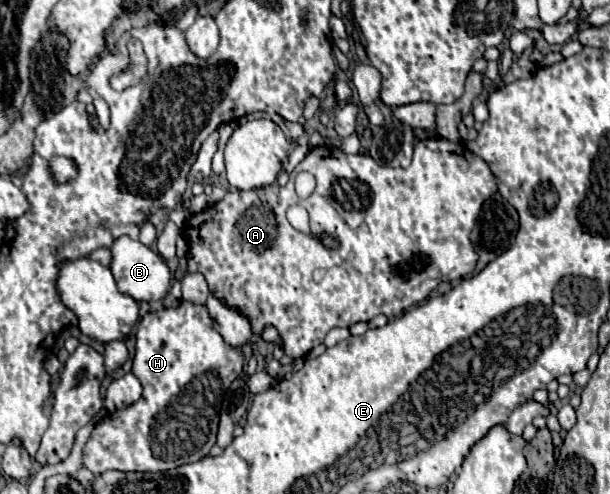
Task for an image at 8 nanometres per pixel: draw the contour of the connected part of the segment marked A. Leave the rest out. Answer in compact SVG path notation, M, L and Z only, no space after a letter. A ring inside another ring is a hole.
M426 138L422 140L416 148L414 148L414 158L410 162L408 168L386 168L386 166L378 166L370 156L362 156L362 154L356 154L356 156L350 156L350 154L344 154L340 148L336 146L318 146L318 148L312 148L306 158L296 166L296 170L290 174L290 180L286 184L286 188L276 188L276 198L272 200L266 200L264 198L264 192L262 190L254 190L254 192L228 192L224 196L222 202L216 202L212 204L208 210L200 212L200 214L194 214L186 226L184 226L184 236L186 240L190 240L190 250L188 250L188 272L202 272L206 276L206 282L208 286L216 292L216 296L232 306L232 308L238 308L242 310L250 322L252 322L252 330L254 330L254 336L252 336L252 342L256 342L258 334L262 334L262 330L266 326L274 326L284 342L284 352L286 356L290 358L302 358L306 356L314 346L322 344L324 336L332 330L332 328L350 328L358 322L370 322L374 316L378 314L384 314L386 318L400 318L404 314L406 308L410 308L412 304L418 304L422 300L428 298L428 294L444 280L456 280L456 278L466 278L474 272L476 268L476 262L478 262L478 254L470 242L470 232L478 220L478 214L480 214L480 208L482 204L498 192L498 178L494 176L494 172L490 172L490 166L476 154L472 154L462 142L450 142L450 140L442 140L442 138ZM302 170L308 170L314 174L316 178L316 190L312 192L310 198L302 200L296 196L294 192L294 178L298 172ZM292 204L300 204L308 210L310 214L310 230L312 230L312 236L308 234L302 234L298 230L294 230L290 226L290 222L286 220L286 208L292 206ZM316 234L328 234L332 238L336 238L338 246L336 250L328 250L328 246L324 246Z

